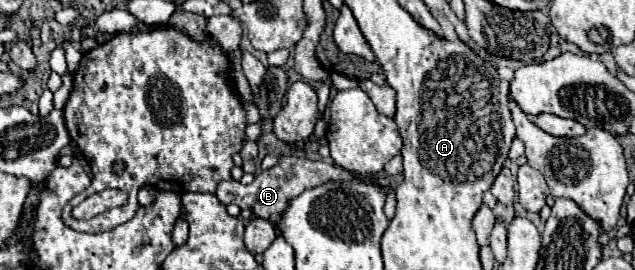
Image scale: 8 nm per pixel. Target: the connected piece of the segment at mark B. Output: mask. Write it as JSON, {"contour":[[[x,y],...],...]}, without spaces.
{"contour":[[[291,154],[291,156],[281,156],[279,162],[273,168],[259,172],[249,186],[243,186],[241,182],[235,182],[235,180],[219,184],[215,196],[225,206],[227,204],[237,204],[241,210],[251,210],[253,216],[263,218],[263,220],[271,222],[273,226],[277,226],[281,216],[287,212],[289,202],[295,196],[299,196],[305,188],[315,188],[315,186],[321,186],[323,182],[329,182],[329,180],[353,180],[353,178],[355,176],[351,172],[347,172],[347,170],[343,170],[335,164],[313,162],[313,160],[307,160],[305,156]]]}

